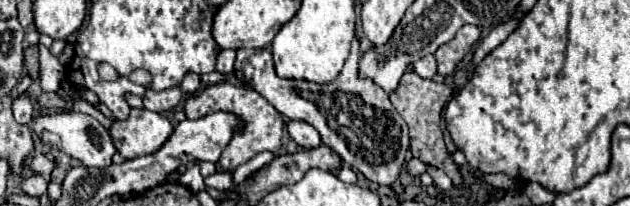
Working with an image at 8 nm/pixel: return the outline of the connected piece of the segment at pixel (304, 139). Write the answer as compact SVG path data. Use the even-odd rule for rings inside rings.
M297 120L289 122L289 136L291 136L301 148L305 148L305 150L317 148L317 146L321 144L319 132L317 132L311 124L307 124L307 122L297 122Z

